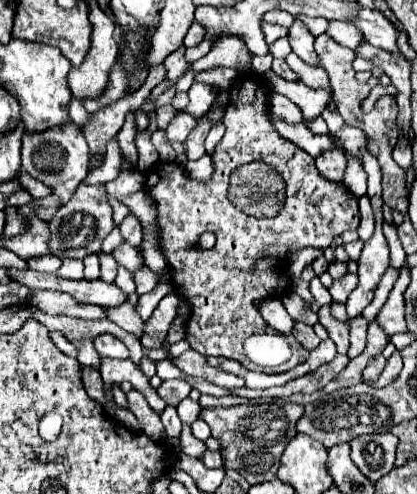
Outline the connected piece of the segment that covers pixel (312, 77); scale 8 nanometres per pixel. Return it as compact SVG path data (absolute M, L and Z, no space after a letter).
M294 52L288 54L286 58L288 66L298 74L298 80L302 80L310 88L328 88L330 90L330 80L322 68L312 68L306 62L302 62Z

